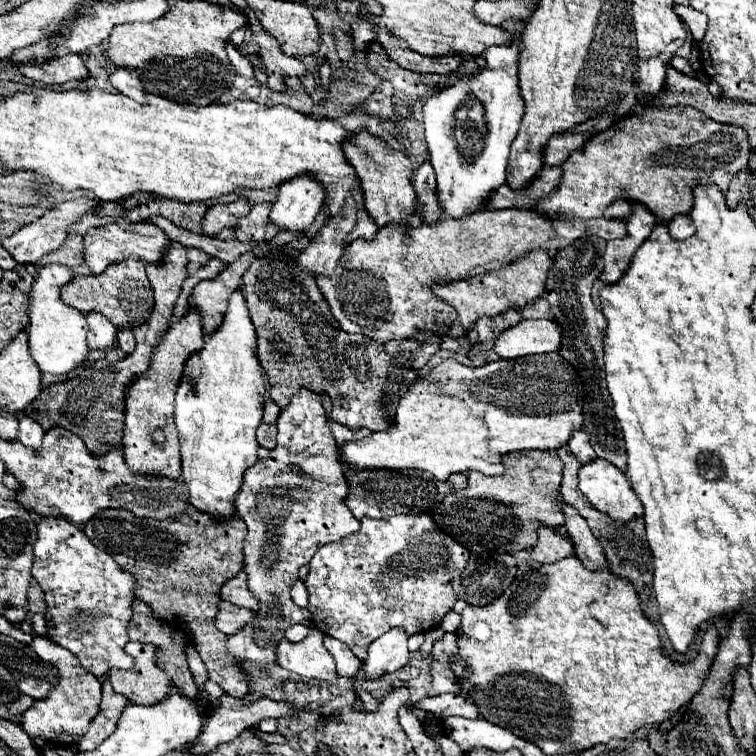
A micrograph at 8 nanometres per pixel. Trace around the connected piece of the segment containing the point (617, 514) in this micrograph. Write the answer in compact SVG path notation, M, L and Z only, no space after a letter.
M596 458L580 468L580 492L588 502L614 520L634 520L644 514L644 508L630 488L624 472L616 470L608 460Z

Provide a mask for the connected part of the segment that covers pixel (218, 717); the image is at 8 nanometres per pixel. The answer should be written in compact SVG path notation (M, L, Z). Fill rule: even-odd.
M222 694L218 700L220 700L220 708L214 710L208 716L206 730L200 732L200 736L196 738L194 744L190 744L190 754L208 754L218 744L232 742L242 730L252 728L252 726L258 726L266 718L286 718L290 714L296 714L296 708L292 704L288 704L288 702L274 702L270 698L260 698L256 702L244 702L240 698L230 698L228 694Z

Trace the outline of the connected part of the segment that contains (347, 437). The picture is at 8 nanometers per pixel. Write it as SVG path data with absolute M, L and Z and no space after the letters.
M330 422L330 430L334 432L334 438L336 438L336 444L342 448L346 442L352 442L352 440L360 440L364 436L370 436L372 432L368 428L362 428L362 430L356 430L352 432L350 428L342 426L342 424L336 424L336 422Z

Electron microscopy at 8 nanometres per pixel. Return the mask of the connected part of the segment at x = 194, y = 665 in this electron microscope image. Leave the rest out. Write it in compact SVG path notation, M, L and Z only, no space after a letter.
M190 646L190 650L186 652L186 658L188 658L188 666L190 666L192 674L194 674L194 682L196 682L198 690L204 690L202 686L204 686L204 682L208 680L208 670L206 670L204 662L200 660L200 656L198 656L196 648L192 648L192 646Z

